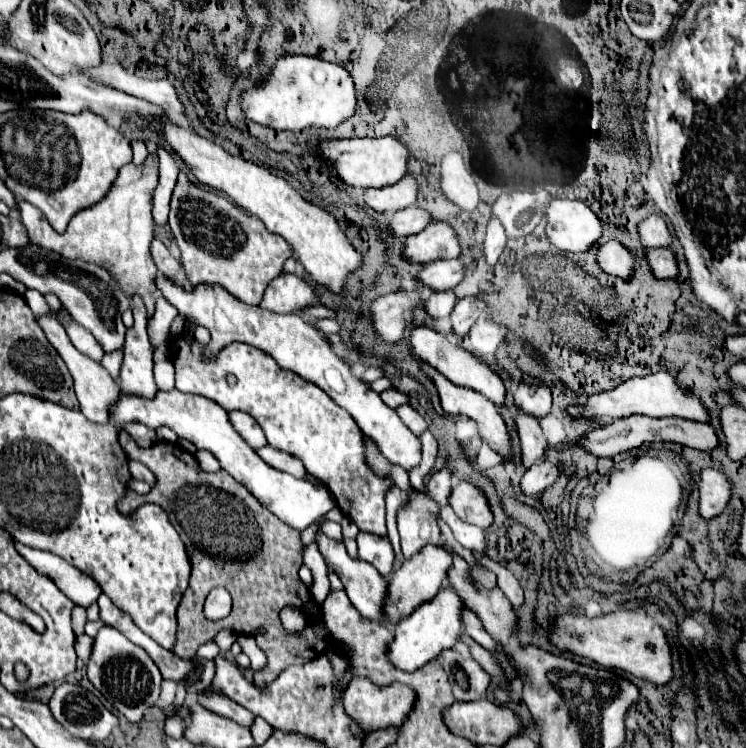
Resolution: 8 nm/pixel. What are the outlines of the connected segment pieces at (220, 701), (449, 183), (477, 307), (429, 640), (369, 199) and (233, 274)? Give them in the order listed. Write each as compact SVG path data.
M201 692L201 694L199 694L199 704L205 706L205 708L209 708L209 710L213 710L215 714L227 716L227 718L243 724L245 728L251 728L251 724L253 724L253 720L255 720L255 716L253 716L249 710L241 708L239 704L231 702L229 698L225 698L225 696L221 696L221 694Z
M443 160L439 190L447 200L457 204L463 212L473 212L473 208L479 202L477 184L471 178L471 174L465 170L463 160L449 162L449 164L447 164L447 160Z
M463 298L455 304L451 312L451 328L457 336L465 336L469 328L479 320L479 316L485 312L485 304L479 298Z
M453 588L441 590L431 602L425 602L411 616L403 618L399 626L395 626L395 638L387 646L387 660L405 672L415 672L433 658L437 658L445 648L453 648L463 634L463 624L459 618L459 610L463 608L461 598L453 592Z
M405 176L405 178L401 178L401 182L395 182L391 186L365 190L365 204L371 210L381 212L381 214L403 210L403 208L415 204L417 188L419 188L419 184L415 182L415 178Z
M159 148L157 154L159 184L153 194L153 218L157 226L163 226L167 224L169 214L169 226L181 250L181 260L188 279L193 285L219 284L243 302L257 304L267 284L275 276L279 276L285 260L293 256L291 244L283 242L283 238L279 238L277 234L267 232L265 224L259 218L249 216L225 196L213 194L209 190L203 190L201 186L187 182L187 176L183 172L179 174L171 152Z

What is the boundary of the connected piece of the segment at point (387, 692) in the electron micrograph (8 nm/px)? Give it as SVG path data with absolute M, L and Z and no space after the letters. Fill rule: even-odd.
M367 678L351 680L345 694L343 694L345 714L351 716L351 720L357 722L365 732L375 732L375 730L385 730L389 726L399 726L399 722L403 722L405 716L409 714L413 702L415 702L415 692L409 686L401 686L395 682L387 688L379 688L373 682L367 682Z

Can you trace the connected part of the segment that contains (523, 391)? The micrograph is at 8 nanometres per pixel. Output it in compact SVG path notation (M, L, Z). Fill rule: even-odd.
M519 384L517 392L513 392L515 406L523 414L531 414L535 418L543 418L551 408L551 390L547 386L537 384Z

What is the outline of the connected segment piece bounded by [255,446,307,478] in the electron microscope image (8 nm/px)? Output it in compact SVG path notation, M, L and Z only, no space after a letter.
M271 446L259 448L259 450L255 450L255 452L257 452L257 456L259 456L265 464L269 464L271 468L275 468L275 470L279 470L279 472L287 472L287 474L291 474L291 476L295 476L295 478L303 478L303 476L307 474L307 470L303 468L303 464L299 464L297 458L291 456L291 454L283 454L281 450L275 450L275 448L271 448Z

